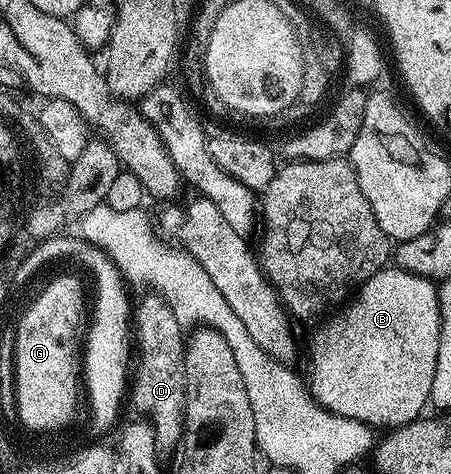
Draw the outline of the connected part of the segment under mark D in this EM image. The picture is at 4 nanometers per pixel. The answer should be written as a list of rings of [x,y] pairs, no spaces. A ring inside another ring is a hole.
[[[156,294],[147,296],[139,307],[137,304],[132,315],[133,326],[138,326],[138,368],[134,367],[132,371],[134,407],[154,431],[157,450],[170,453],[182,442],[182,426],[186,416],[186,339],[184,328],[176,321],[170,306]]]

